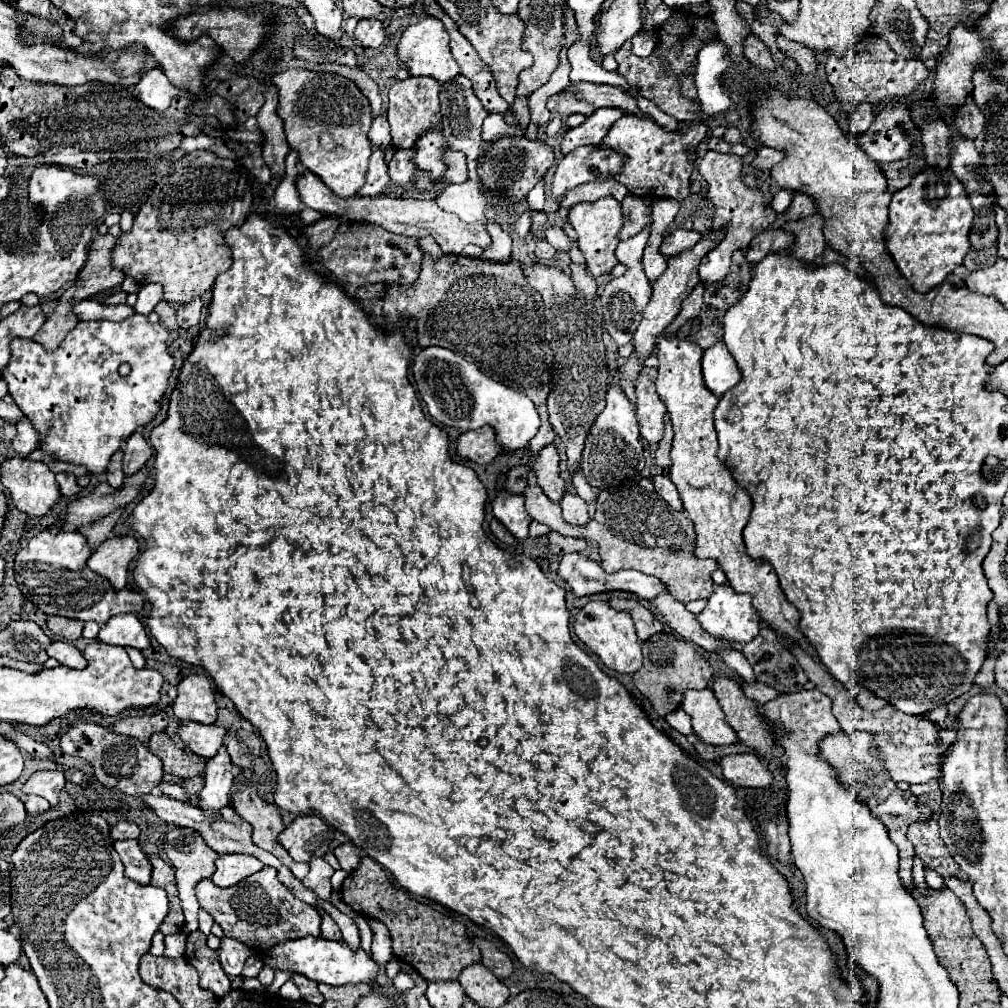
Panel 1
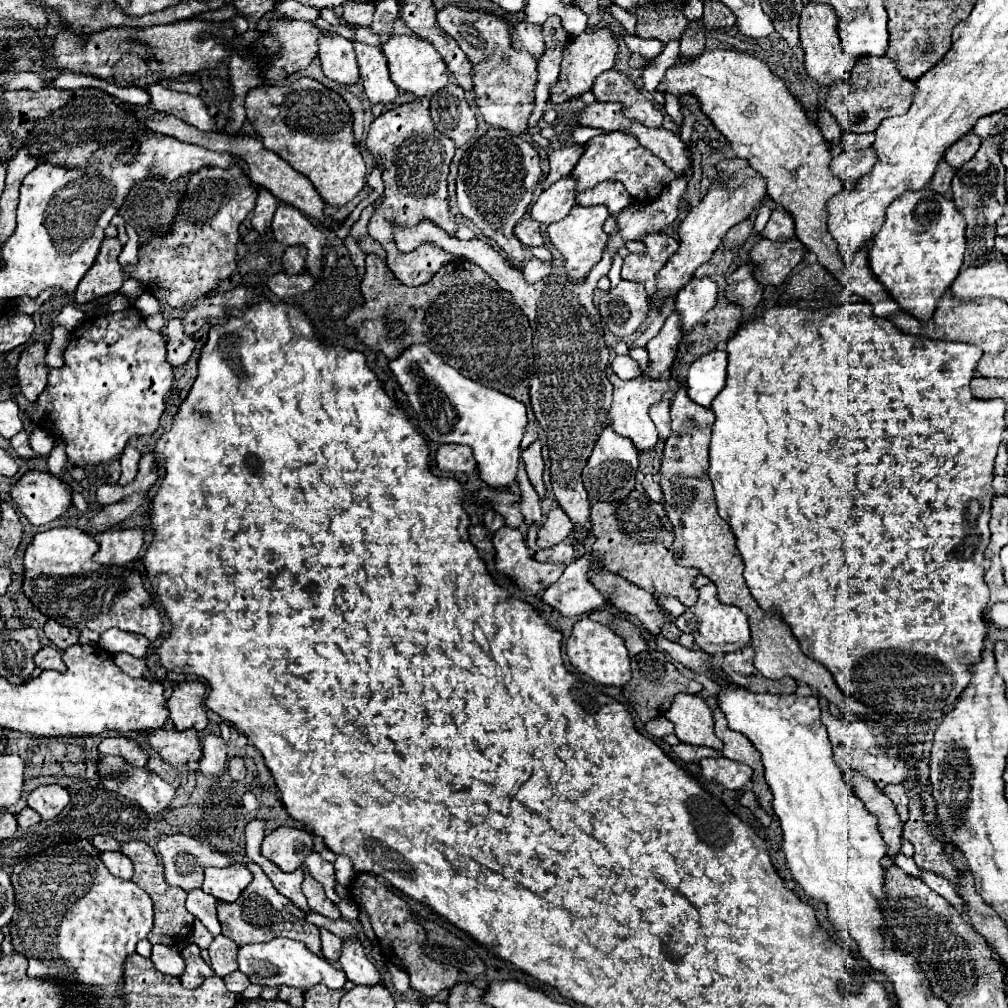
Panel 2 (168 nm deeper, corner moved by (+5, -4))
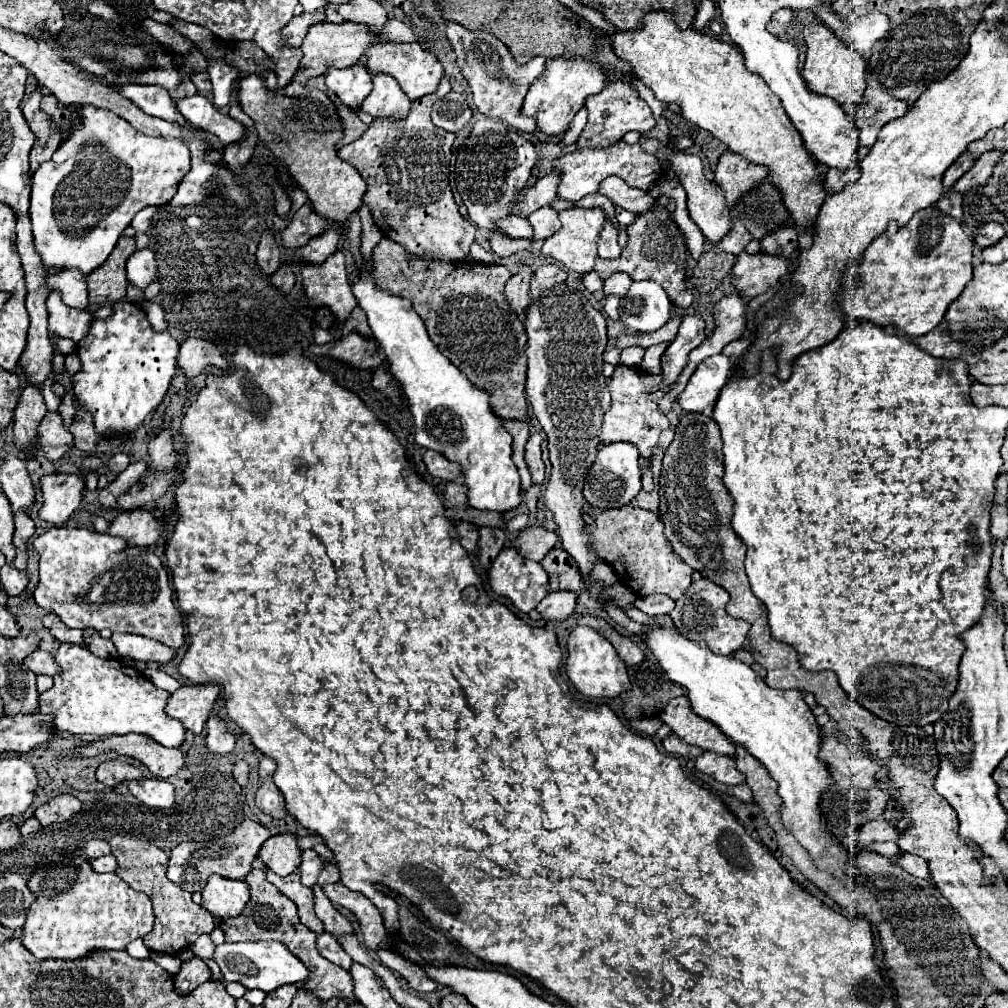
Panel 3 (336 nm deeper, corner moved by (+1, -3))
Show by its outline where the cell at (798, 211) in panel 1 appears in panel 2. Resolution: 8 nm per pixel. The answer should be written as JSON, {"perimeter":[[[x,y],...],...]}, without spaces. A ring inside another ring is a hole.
{"perimeter":[[[776,206],[772,210],[772,214],[770,214],[768,224],[760,232],[760,236],[768,238],[768,240],[778,240],[778,242],[790,240],[794,236],[794,222],[792,222],[790,214],[784,212],[784,210],[780,210],[780,206]]]}

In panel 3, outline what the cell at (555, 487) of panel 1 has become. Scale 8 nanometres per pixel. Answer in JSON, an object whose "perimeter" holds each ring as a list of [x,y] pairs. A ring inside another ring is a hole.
{"perimeter":[[[532,433],[526,443],[526,463],[532,473],[532,483],[536,485],[544,481],[544,461],[540,457],[540,443],[542,443],[542,437],[538,433]]]}

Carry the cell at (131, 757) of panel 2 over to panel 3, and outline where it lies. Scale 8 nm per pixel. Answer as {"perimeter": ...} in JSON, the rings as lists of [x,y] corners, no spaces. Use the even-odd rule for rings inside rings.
{"perimeter":[[[108,759],[104,763],[98,765],[96,769],[96,779],[102,781],[106,787],[114,787],[122,781],[128,779],[140,779],[142,777],[142,769],[136,765],[128,765],[120,759]]]}

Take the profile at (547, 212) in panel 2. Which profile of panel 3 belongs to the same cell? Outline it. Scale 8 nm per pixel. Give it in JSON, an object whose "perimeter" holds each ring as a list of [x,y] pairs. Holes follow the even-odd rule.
{"perimeter":[[[544,205],[540,207],[540,211],[534,211],[528,221],[534,227],[534,239],[546,239],[548,235],[552,235],[554,231],[560,229],[560,219],[558,219],[558,211],[552,209],[552,205]]]}

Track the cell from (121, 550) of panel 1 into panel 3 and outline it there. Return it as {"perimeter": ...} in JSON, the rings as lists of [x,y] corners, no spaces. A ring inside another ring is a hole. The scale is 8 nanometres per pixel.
{"perimeter":[[[146,509],[122,511],[108,527],[108,535],[122,537],[130,547],[150,547],[160,535],[160,525]]]}

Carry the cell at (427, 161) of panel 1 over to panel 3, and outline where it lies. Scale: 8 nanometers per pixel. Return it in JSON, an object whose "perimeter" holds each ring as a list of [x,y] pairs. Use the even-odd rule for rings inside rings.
{"perimeter":[[[442,77],[440,89],[424,99],[412,101],[404,119],[374,119],[360,139],[338,149],[340,159],[352,163],[366,179],[368,191],[364,203],[370,207],[378,229],[384,237],[402,245],[408,259],[464,261],[476,233],[476,227],[460,215],[450,189],[448,167],[456,135],[440,131],[430,119],[434,101],[448,91],[450,83]]]}

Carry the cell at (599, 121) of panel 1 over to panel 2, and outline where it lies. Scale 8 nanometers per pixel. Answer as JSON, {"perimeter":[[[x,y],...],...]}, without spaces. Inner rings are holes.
{"perimeter":[[[574,144],[574,146],[562,146],[558,150],[554,150],[550,156],[548,156],[548,164],[550,164],[550,172],[544,180],[544,190],[550,188],[556,180],[568,176],[572,172],[572,168],[576,166],[578,158],[582,154],[582,146]]]}

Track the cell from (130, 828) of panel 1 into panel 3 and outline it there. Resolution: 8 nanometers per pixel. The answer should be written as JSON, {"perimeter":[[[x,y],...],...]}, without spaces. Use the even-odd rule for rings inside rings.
{"perimeter":[[[92,839],[92,841],[88,841],[86,845],[84,845],[84,855],[86,857],[90,857],[90,859],[96,859],[96,857],[100,857],[100,855],[106,855],[106,853],[110,853],[112,851],[112,847],[108,845],[108,841],[102,841],[102,839]]]}

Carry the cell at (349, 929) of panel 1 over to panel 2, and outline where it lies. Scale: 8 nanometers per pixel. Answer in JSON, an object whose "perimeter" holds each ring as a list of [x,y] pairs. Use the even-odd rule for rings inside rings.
{"perimeter":[[[346,940],[338,960],[346,978],[356,986],[376,986],[380,982],[378,968],[366,958],[360,940]]]}

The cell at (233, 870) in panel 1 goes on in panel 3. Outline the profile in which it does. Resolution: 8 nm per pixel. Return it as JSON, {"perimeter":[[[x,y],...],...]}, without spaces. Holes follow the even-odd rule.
{"perimeter":[[[210,875],[202,889],[202,907],[208,909],[216,919],[240,915],[248,903],[250,887],[246,881],[228,879],[222,875]]]}

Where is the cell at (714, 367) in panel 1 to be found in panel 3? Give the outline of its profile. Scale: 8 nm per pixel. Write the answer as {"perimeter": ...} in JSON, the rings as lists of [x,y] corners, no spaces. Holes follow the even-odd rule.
{"perimeter":[[[712,355],[702,361],[690,377],[686,389],[678,395],[678,403],[684,411],[704,411],[714,405],[722,385],[730,377],[732,363],[726,355]]]}

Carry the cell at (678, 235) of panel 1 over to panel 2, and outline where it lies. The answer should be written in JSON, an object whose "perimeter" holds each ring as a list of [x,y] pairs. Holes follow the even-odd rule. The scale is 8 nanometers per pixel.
{"perimeter":[[[652,232],[650,236],[640,236],[640,242],[644,242],[646,250],[640,252],[640,254],[628,254],[624,258],[624,264],[622,264],[622,280],[634,280],[634,282],[640,282],[646,286],[646,292],[650,296],[656,294],[656,274],[660,272],[660,268],[676,254],[678,250],[678,242],[674,238],[670,238],[668,234],[664,232]]]}

